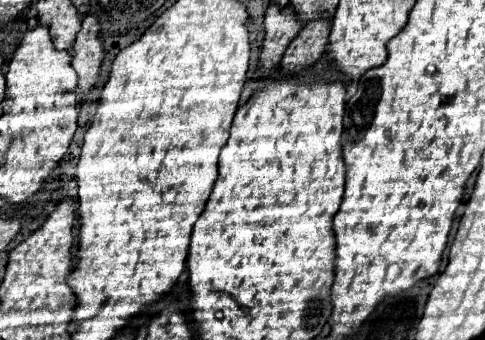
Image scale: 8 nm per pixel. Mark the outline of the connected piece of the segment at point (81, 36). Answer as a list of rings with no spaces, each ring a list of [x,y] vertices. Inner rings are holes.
[[[84,16],[72,54],[72,68],[78,74],[78,102],[88,100],[88,92],[96,86],[104,48],[100,38],[100,24],[96,16]]]

